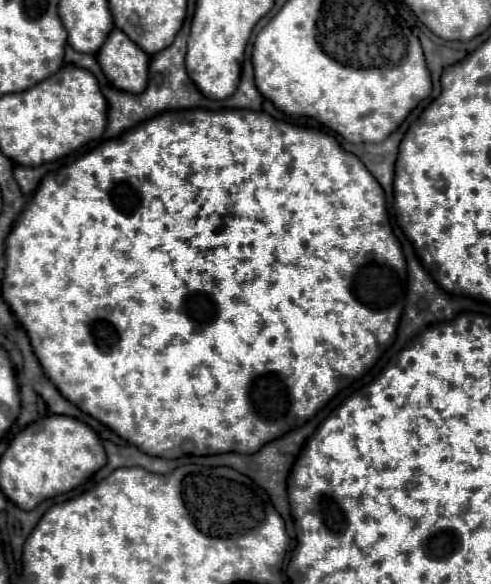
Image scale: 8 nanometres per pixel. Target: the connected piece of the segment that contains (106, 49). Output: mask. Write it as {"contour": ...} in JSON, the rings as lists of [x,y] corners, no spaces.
{"contour":[[[112,29],[98,51],[98,63],[114,87],[128,93],[140,93],[146,89],[150,55],[144,53],[124,31]]]}

